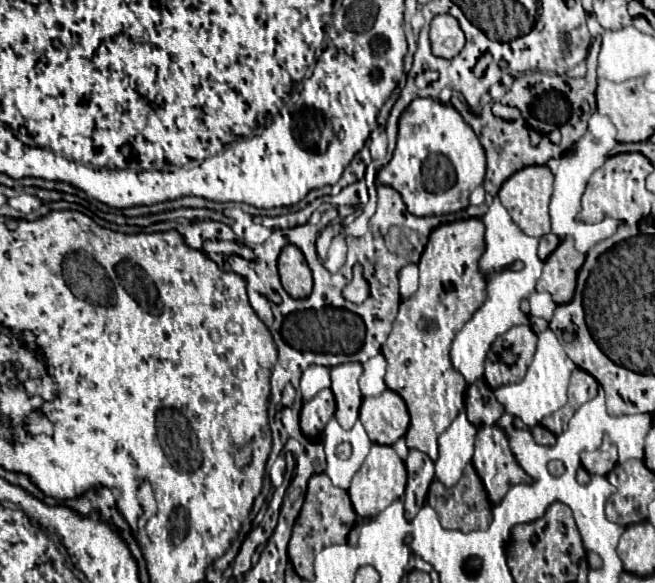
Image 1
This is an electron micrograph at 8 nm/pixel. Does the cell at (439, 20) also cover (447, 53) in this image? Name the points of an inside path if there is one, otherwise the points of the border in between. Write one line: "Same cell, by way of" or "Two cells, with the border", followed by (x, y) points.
Same cell, by way of (442, 49)

